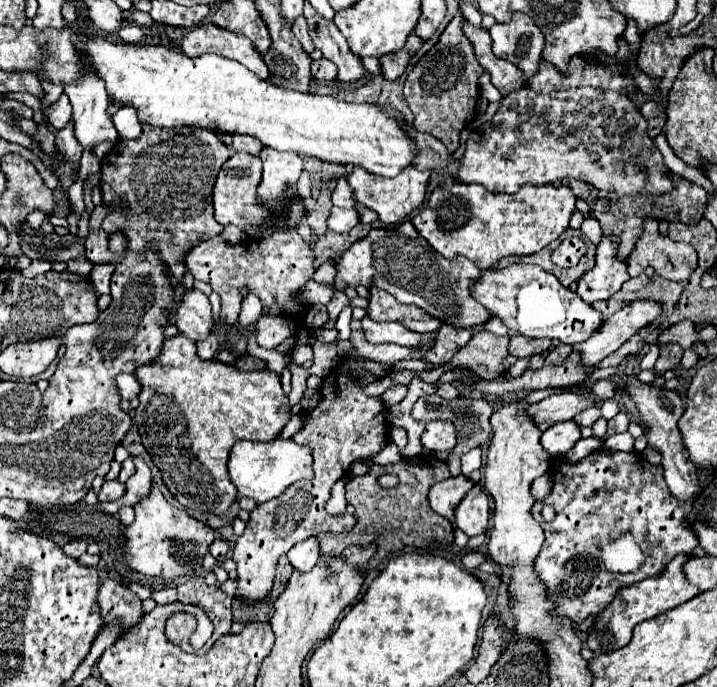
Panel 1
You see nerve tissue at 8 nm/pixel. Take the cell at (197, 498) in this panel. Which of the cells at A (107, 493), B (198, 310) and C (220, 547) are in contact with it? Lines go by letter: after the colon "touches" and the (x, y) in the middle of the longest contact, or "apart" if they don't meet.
A: apart
B: touches (188, 337)
C: apart

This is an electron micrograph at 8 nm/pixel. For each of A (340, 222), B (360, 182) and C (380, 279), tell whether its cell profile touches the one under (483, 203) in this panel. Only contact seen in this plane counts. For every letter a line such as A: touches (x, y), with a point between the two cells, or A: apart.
A: apart
B: touches (424, 201)
C: touches (439, 252)

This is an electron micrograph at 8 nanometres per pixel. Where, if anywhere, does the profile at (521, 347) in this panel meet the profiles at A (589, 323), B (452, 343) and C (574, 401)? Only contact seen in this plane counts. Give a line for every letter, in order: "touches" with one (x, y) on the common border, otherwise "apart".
A: touches (530, 337)
B: apart
C: apart

